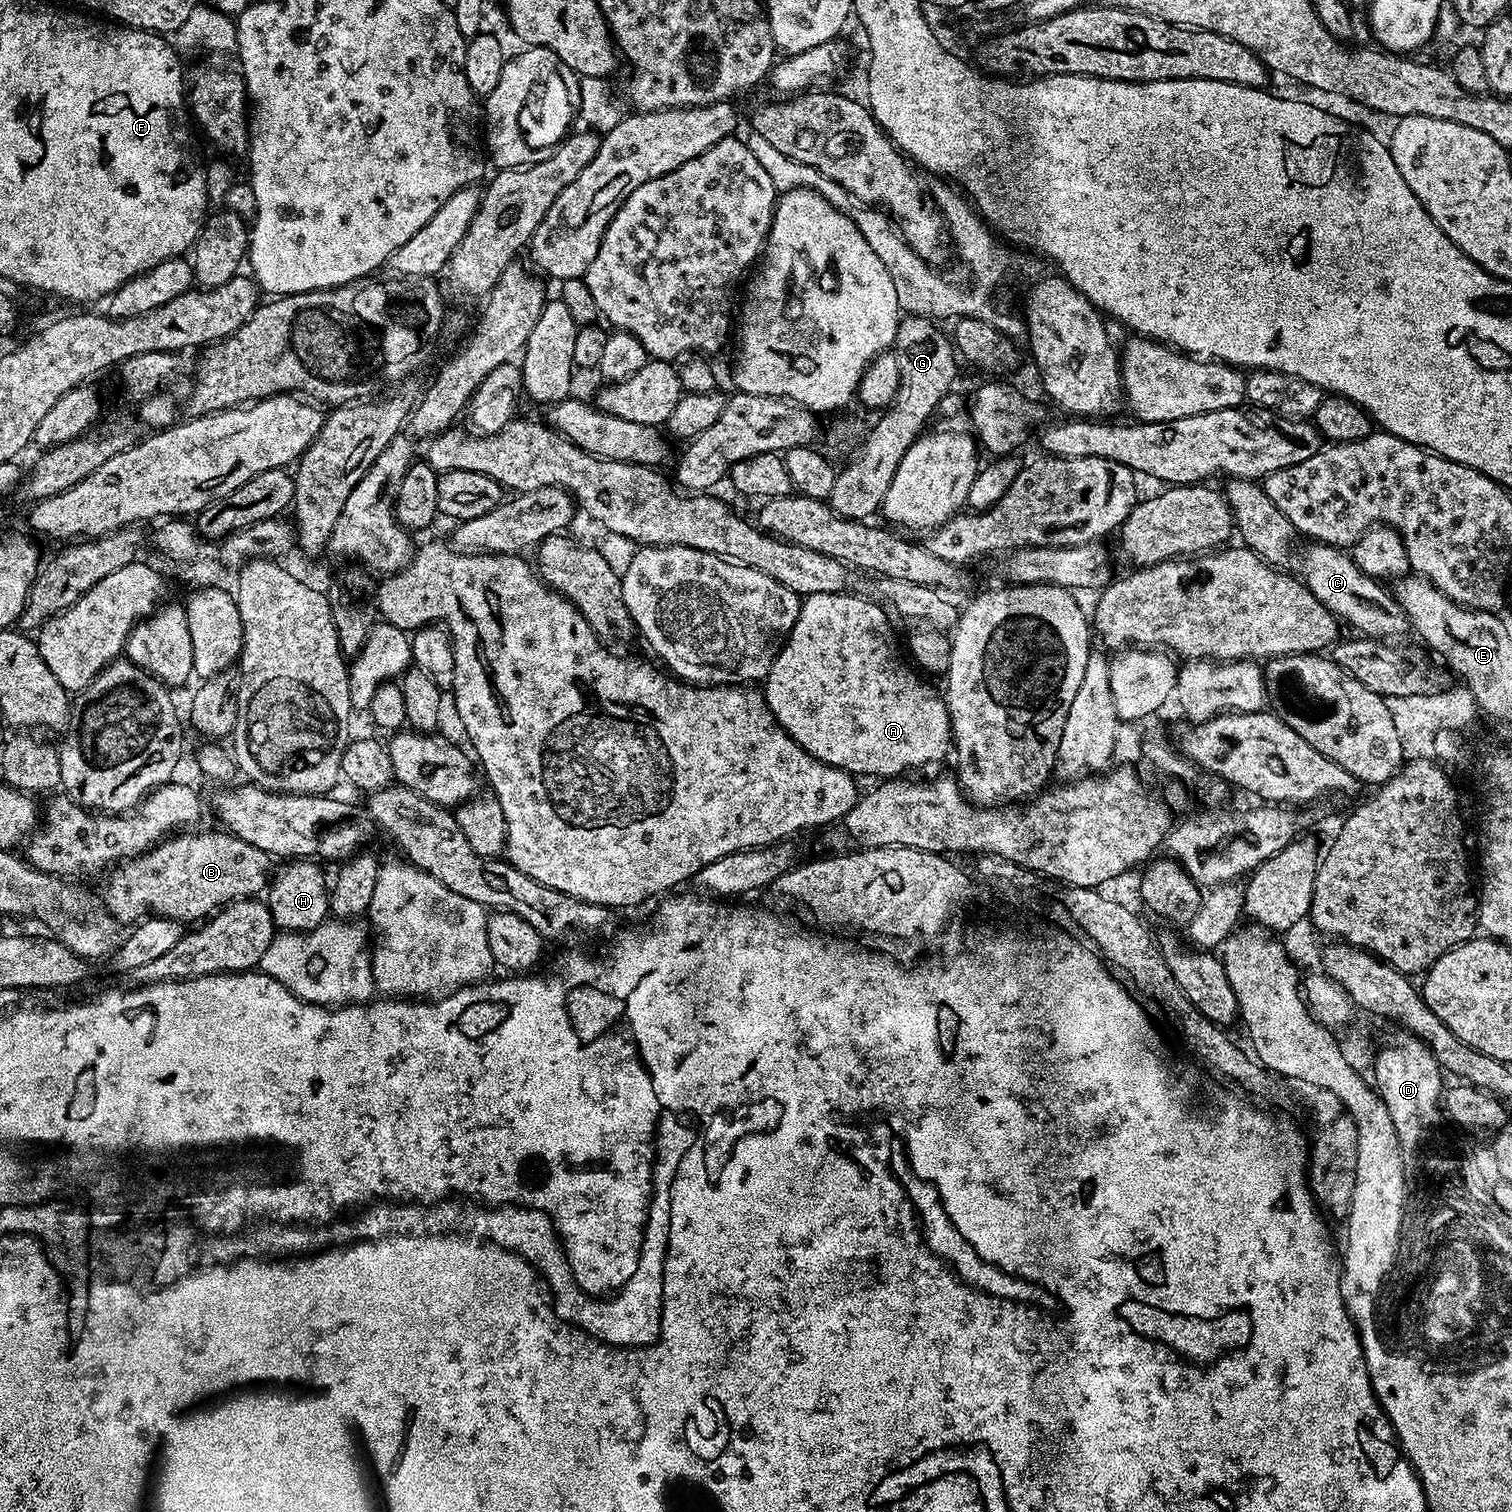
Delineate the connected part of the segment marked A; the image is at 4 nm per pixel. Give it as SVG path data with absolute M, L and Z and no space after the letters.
M851 591L835 592L834 594L810 594L800 601L800 613L792 633L784 641L780 653L774 658L767 676L762 681L764 701L770 706L777 722L784 727L786 734L802 750L806 750L814 758L818 758L824 764L832 764L835 768L841 768L852 773L857 778L863 776L876 776L875 778L900 778L911 768L928 768L936 764L944 756L944 751L949 751L952 739L952 723L948 717L948 707L944 705L944 697L939 691L931 688L927 679L916 684L916 679L921 676L919 671L913 676L900 676L900 668L892 668L892 660L897 656L893 646L884 644L884 627L890 623L887 611L875 599L863 600L860 596L852 596Z

